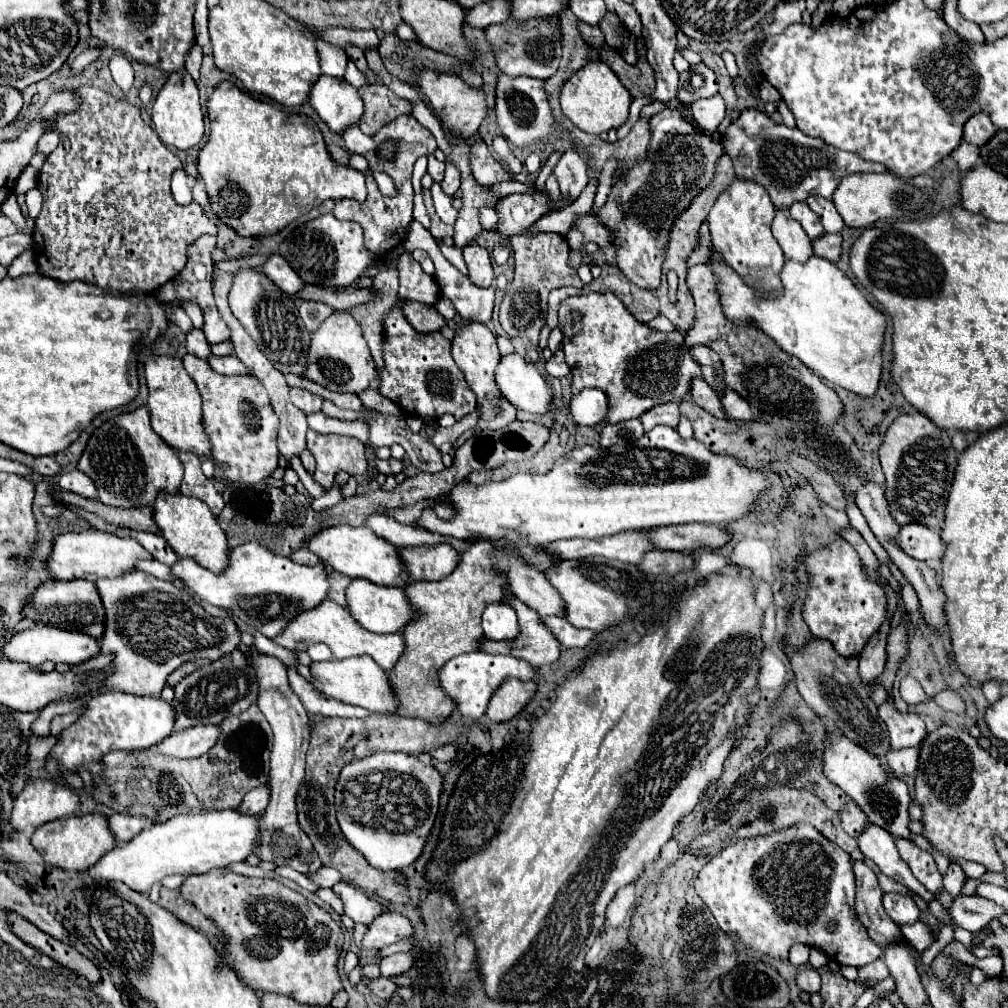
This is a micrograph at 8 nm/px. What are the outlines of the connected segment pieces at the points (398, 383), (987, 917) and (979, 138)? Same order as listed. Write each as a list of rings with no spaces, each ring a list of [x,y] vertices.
[[[396,302],[394,310],[390,312],[388,320],[384,322],[384,372],[380,374],[380,394],[390,398],[392,402],[400,404],[406,412],[422,418],[432,418],[438,420],[444,414],[452,414],[456,420],[464,418],[466,414],[476,410],[476,394],[470,390],[464,374],[460,372],[460,368],[456,366],[456,362],[452,360],[450,354],[450,340],[442,338],[438,332],[430,332],[430,334],[420,334],[416,332],[408,320],[404,320],[400,306]]]
[[[960,894],[952,900],[950,914],[958,926],[962,926],[970,932],[980,932],[982,928],[988,926],[988,922],[992,922],[994,918],[1004,914],[1004,908],[994,904],[992,900],[986,900],[976,894],[974,896]]]
[[[984,112],[974,114],[964,124],[964,140],[970,142],[970,144],[974,144],[974,146],[984,144],[984,140],[988,140],[988,136],[992,136],[992,132],[996,132],[996,128],[994,128],[990,116],[984,114]]]

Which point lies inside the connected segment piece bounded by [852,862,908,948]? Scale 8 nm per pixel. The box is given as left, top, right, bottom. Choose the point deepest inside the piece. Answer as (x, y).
(884, 931)

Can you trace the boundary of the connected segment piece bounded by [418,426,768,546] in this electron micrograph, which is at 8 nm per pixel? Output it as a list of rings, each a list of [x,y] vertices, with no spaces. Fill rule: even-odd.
[[[656,426],[654,430],[646,432],[638,442],[636,448],[640,450],[624,450],[622,446],[616,448],[594,448],[582,446],[566,452],[556,466],[542,476],[532,474],[516,474],[504,482],[486,482],[484,486],[474,486],[468,480],[458,484],[450,496],[446,496],[456,508],[458,514],[454,520],[440,520],[434,512],[424,512],[418,526],[454,536],[460,540],[468,540],[476,536],[492,538],[492,540],[510,540],[516,544],[534,544],[544,546],[556,540],[570,540],[570,538],[602,538],[620,534],[626,530],[642,530],[642,528],[658,528],[658,526],[672,526],[672,524],[726,524],[730,520],[738,520],[748,512],[748,506],[754,498],[768,488],[768,480],[760,470],[748,470],[732,456],[716,456],[698,444],[698,440],[690,438],[684,440],[680,434],[670,426]]]

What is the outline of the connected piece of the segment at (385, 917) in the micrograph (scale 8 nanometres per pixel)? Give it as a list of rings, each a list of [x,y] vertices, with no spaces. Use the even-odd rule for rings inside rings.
[[[394,912],[382,914],[368,926],[368,932],[364,934],[364,940],[362,940],[362,948],[380,950],[394,942],[400,942],[410,934],[412,934],[412,926],[406,916],[394,914]]]

